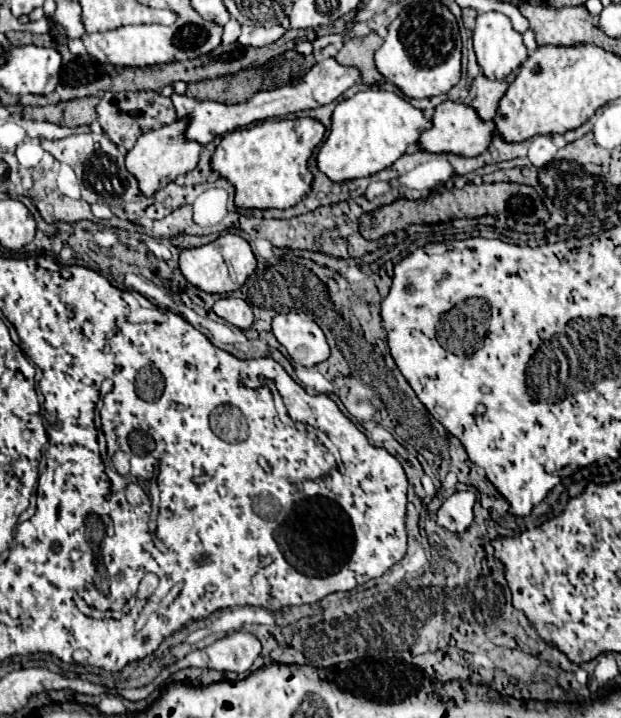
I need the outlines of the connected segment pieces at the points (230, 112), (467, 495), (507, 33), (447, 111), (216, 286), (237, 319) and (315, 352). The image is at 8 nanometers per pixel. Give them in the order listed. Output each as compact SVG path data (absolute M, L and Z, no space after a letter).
M325 58L325 60L317 62L301 80L295 80L295 82L281 86L281 88L261 90L261 92L253 94L253 98L249 98L243 104L221 104L221 102L209 102L209 100L199 102L195 98L181 96L181 94L171 94L171 100L175 104L177 116L189 116L189 128L187 128L185 136L189 140L209 144L217 136L223 136L231 130L249 126L253 122L263 122L267 118L277 118L277 116L285 116L285 114L293 114L293 112L331 104L333 100L337 100L345 90L349 90L357 82L361 82L361 74L355 66L343 66L335 58Z
M455 492L437 510L437 524L451 532L465 532L473 522L473 492Z
M485 12L477 18L477 26L473 30L473 48L483 74L491 80L509 76L517 66L521 66L521 62L527 60L527 46L523 44L523 36L513 30L511 20L501 12Z
M445 100L443 104L439 104L435 108L433 128L429 128L421 134L419 146L427 152L437 152L437 154L439 152L453 152L453 154L461 154L461 156L479 156L491 144L493 132L495 132L493 120L481 120L479 114L475 112L475 108L465 106L463 102Z
M223 234L205 246L183 248L179 254L179 268L193 286L211 294L223 294L223 292L239 290L257 268L257 260L247 240L243 240L237 234Z
M231 296L219 298L219 300L213 304L213 312L215 312L219 318L227 320L229 324L233 324L233 326L237 326L237 328L241 328L241 330L247 330L247 328L251 328L251 324L253 324L251 306L249 306L245 300L241 300L241 298L231 298Z
M295 312L277 314L271 322L271 328L295 364L315 366L329 358L329 344L325 334L311 318L303 318Z

